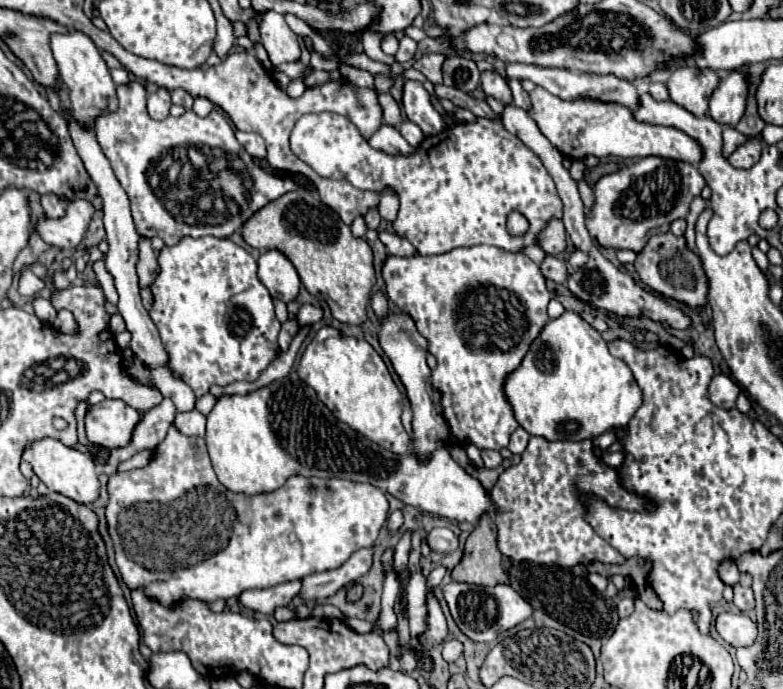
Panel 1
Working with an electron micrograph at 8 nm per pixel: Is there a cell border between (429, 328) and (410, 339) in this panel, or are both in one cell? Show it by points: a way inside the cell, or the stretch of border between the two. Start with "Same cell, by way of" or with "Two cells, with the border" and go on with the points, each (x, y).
Two cells, with the border (399, 311), (413, 317), (418, 332), (428, 341), (429, 352)

